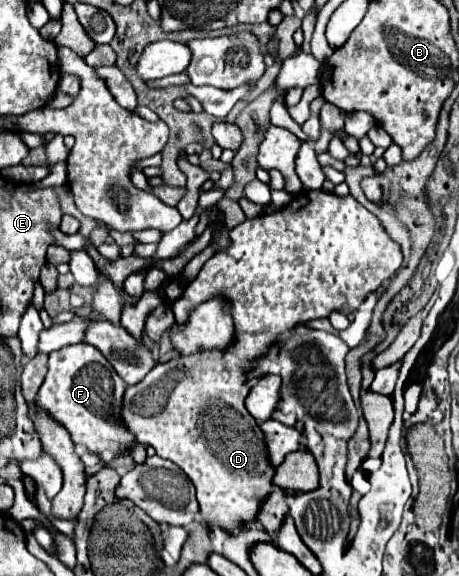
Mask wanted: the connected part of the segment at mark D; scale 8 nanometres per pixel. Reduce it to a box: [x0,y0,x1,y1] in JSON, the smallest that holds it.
[122,190,400,534]

